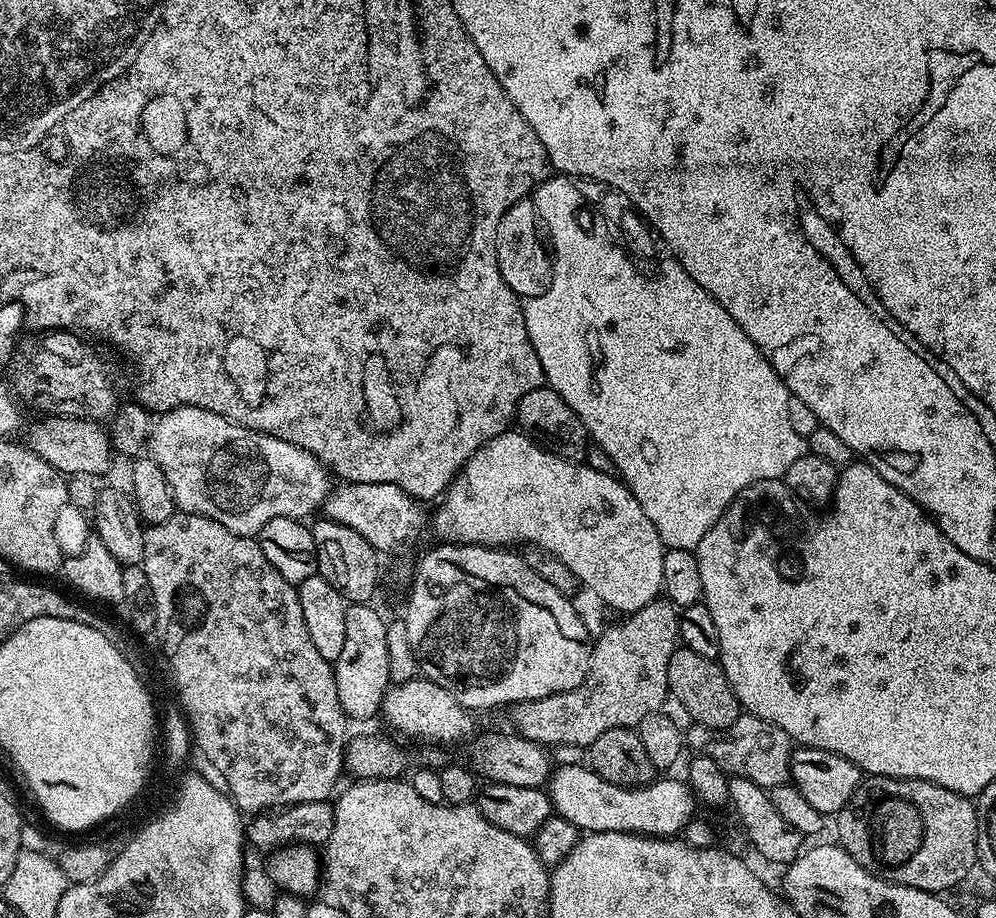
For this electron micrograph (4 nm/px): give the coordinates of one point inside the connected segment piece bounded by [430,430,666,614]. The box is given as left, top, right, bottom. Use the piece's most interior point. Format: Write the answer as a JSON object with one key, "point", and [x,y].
{"point":[514,490]}

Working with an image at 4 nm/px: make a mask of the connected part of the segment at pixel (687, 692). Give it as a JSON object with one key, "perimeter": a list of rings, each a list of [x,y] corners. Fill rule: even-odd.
{"perimeter":[[[677,646],[670,655],[668,691],[671,699],[676,699],[701,728],[729,728],[742,714],[740,703],[726,678],[723,666],[716,660],[702,658],[702,654],[694,654],[694,650],[683,646]]]}

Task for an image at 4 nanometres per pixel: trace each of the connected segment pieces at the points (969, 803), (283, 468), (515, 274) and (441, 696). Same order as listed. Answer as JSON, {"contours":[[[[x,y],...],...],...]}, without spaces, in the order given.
{"contours":[[[[868,776],[861,779],[850,802],[834,817],[836,836],[841,848],[845,848],[867,872],[881,876],[891,884],[914,886],[914,890],[926,890],[937,894],[947,893],[947,888],[960,884],[968,871],[978,864],[978,818],[975,803],[961,792],[946,790],[928,780],[902,780],[898,776]]],[[[185,404],[183,408],[171,408],[169,412],[163,413],[152,425],[152,435],[150,437],[150,455],[152,459],[158,462],[158,466],[162,468],[162,474],[166,478],[166,482],[172,491],[172,497],[176,499],[176,506],[179,511],[193,512],[199,516],[210,518],[214,522],[218,522],[222,526],[226,526],[226,530],[230,530],[239,536],[259,537],[262,526],[266,526],[266,522],[270,522],[270,518],[294,518],[295,520],[304,520],[312,511],[323,509],[324,501],[328,498],[328,493],[332,491],[333,481],[328,481],[330,477],[329,469],[325,468],[313,452],[302,450],[298,446],[294,446],[290,442],[282,442],[282,438],[274,438],[267,436],[265,432],[255,432],[249,428],[244,428],[241,424],[230,422],[222,414],[214,414],[210,410],[202,410],[195,408],[189,404]]],[[[530,198],[519,200],[508,208],[499,220],[496,231],[496,257],[503,281],[517,296],[528,299],[541,297],[552,281],[552,261],[547,247],[542,244],[539,217]]],[[[417,678],[389,687],[384,696],[383,716],[390,727],[397,728],[402,735],[409,736],[412,740],[425,740],[425,745],[428,746],[445,746],[444,744],[452,744],[455,740],[467,741],[473,735],[473,713],[463,708],[433,680]]]]}

